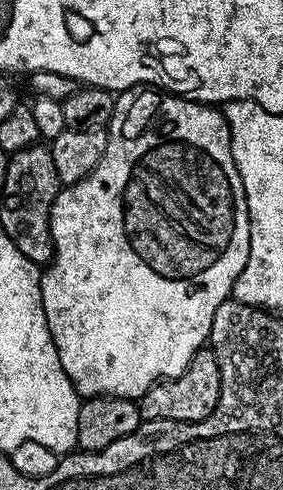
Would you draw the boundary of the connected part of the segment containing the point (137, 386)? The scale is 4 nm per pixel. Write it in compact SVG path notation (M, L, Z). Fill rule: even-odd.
M149 85L130 87L128 90L121 92L114 101L114 116L112 116L108 124L104 157L100 157L96 169L92 169L92 173L88 173L88 177L84 177L79 183L63 186L59 190L56 201L50 210L50 232L52 233L52 241L54 242L54 257L50 260L45 270L42 271L42 304L44 305L44 317L48 321L48 329L52 333L52 341L60 353L60 365L64 365L64 373L68 373L68 377L78 391L79 396L85 397L86 399L95 399L101 395L107 395L108 397L124 397L125 399L137 401L154 384L180 377L180 373L184 373L184 369L188 369L188 361L192 361L192 357L201 347L207 346L210 338L210 330L212 329L212 321L216 317L216 309L220 309L220 305L231 298L234 286L236 285L236 277L240 277L240 273L248 261L248 253L250 252L248 201L244 197L244 185L242 184L240 173L236 169L236 161L232 157L230 130L226 124L225 114L217 106L209 103L196 103L193 99L167 93Z

